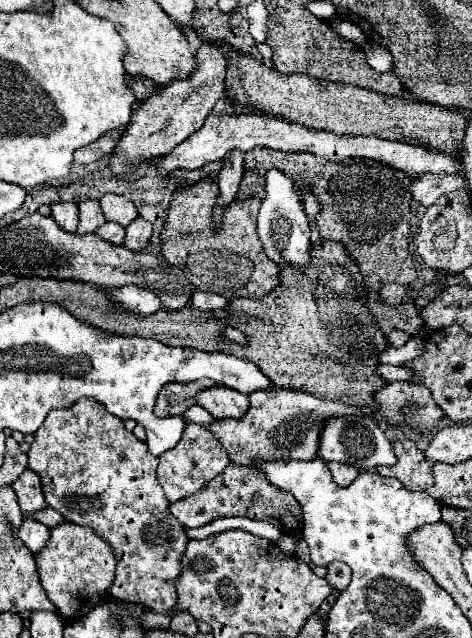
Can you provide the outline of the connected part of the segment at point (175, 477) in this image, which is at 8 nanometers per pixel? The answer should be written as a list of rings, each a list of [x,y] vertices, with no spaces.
[[[189,423],[183,431],[181,441],[159,457],[157,479],[159,479],[159,485],[163,487],[167,499],[173,503],[173,501],[185,499],[185,497],[193,495],[195,491],[199,491],[201,487],[205,487],[205,483],[209,483],[213,477],[223,473],[227,463],[229,463],[229,455],[225,451],[225,447],[219,443],[219,439],[203,425]]]

